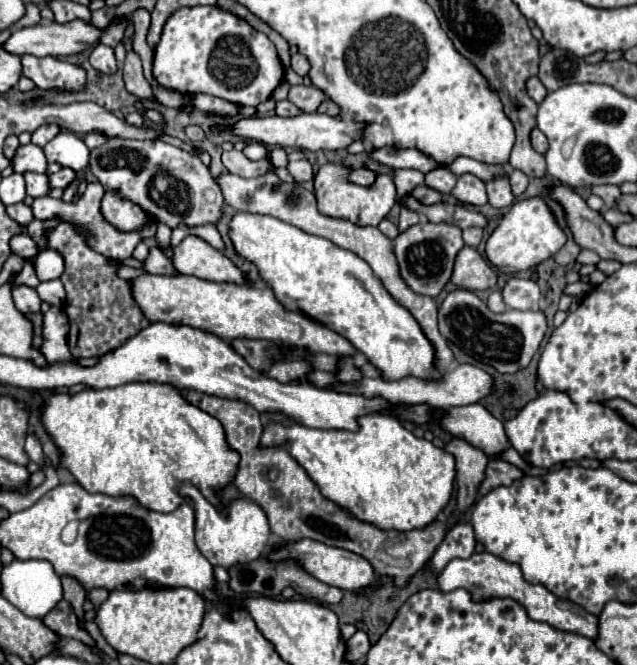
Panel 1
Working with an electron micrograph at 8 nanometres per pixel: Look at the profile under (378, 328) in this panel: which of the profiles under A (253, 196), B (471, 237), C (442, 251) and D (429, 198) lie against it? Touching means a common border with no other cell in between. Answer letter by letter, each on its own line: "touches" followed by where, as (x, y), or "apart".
A: touches (365, 262)
B: apart
C: apart
D: apart

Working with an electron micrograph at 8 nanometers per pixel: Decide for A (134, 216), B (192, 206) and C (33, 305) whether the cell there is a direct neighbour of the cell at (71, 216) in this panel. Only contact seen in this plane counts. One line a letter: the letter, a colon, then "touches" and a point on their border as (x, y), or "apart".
A: touches (114, 224)
B: touches (102, 186)
C: apart

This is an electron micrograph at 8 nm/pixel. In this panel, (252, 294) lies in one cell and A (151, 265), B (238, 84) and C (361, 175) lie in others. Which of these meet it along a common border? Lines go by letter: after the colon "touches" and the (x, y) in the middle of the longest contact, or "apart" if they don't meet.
A: touches (162, 274)
B: apart
C: apart

